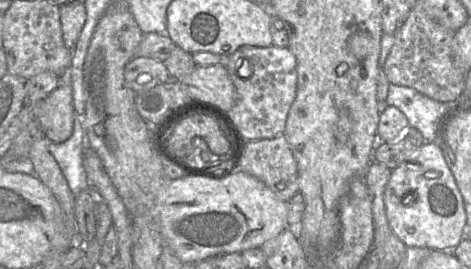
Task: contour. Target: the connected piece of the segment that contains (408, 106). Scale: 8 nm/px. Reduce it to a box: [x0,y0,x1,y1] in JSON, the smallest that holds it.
[383,83,451,142]

